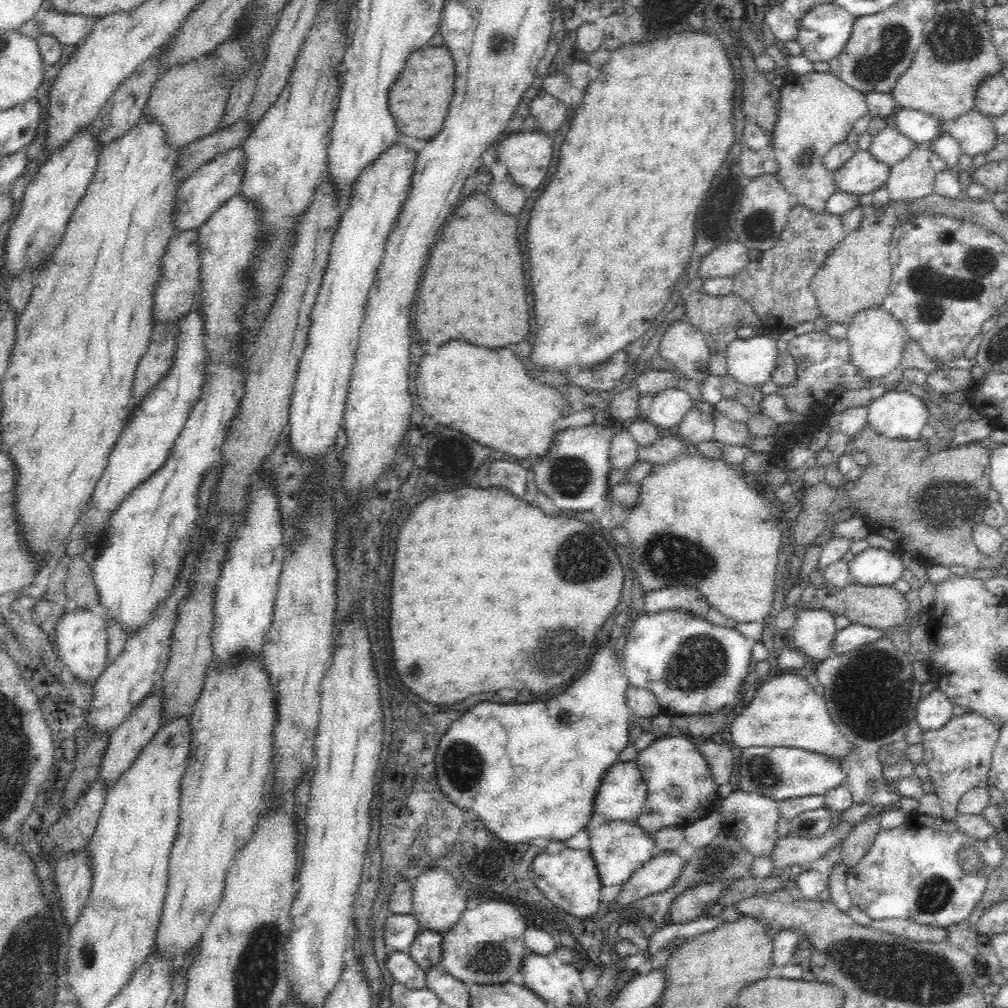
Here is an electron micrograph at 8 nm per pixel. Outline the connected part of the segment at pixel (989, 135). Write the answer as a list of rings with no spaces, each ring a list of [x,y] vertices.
[[[976,109],[945,122],[942,129],[958,141],[963,154],[970,156],[988,154],[998,142],[994,118],[984,116]]]

